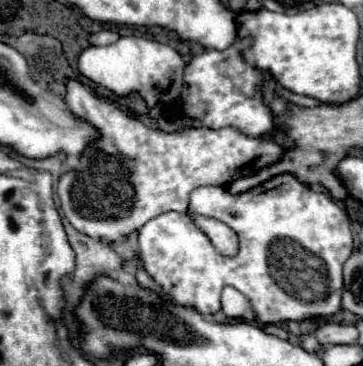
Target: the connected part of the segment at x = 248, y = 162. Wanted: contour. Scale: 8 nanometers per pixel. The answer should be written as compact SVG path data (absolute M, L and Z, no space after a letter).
M70 79L66 85L66 103L78 119L98 131L98 139L82 151L80 165L60 177L56 193L66 219L76 231L108 243L126 241L130 233L138 231L156 215L186 211L190 193L196 187L228 187L240 179L244 171L258 173L278 163L284 155L278 143L270 139L250 139L228 127L218 131L184 127L174 133L146 127L142 121L98 101L98 97L76 79Z

